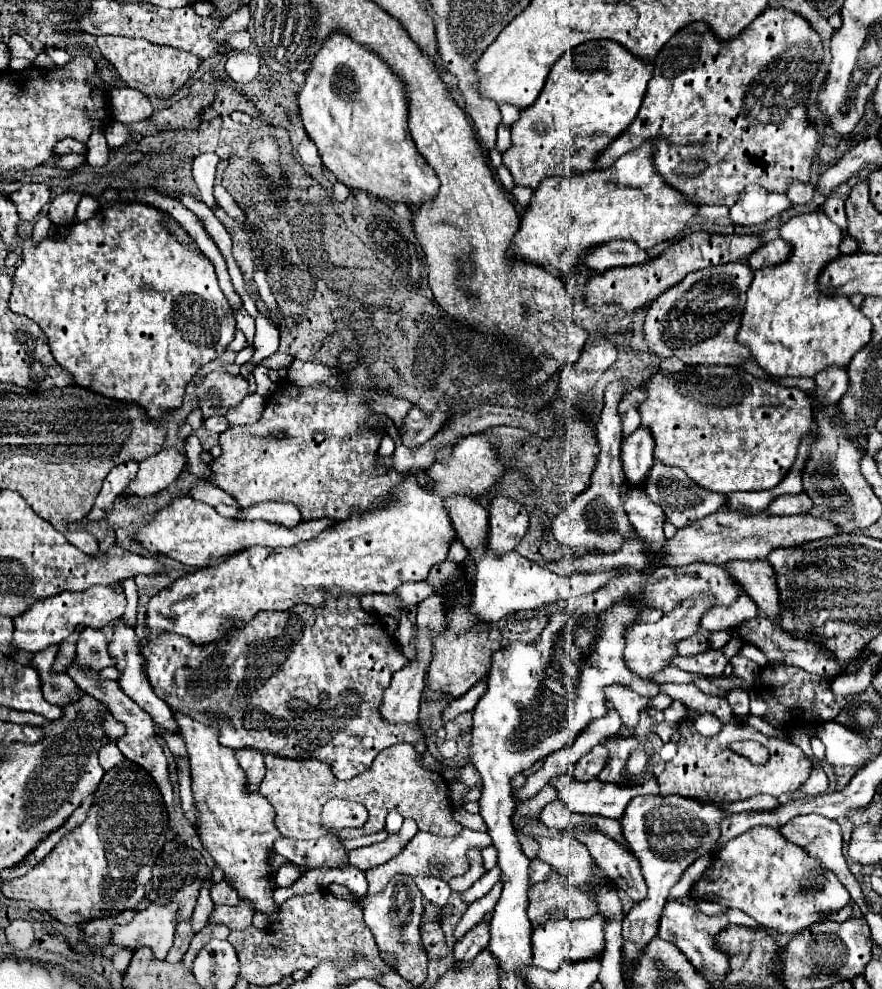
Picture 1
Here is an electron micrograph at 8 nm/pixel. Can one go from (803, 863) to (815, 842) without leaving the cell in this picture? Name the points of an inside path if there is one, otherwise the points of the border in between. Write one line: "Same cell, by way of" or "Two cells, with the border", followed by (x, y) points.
Two cells, with the border (777, 830), (788, 841), (806, 849), (812, 857), (815, 857), (815, 860), (819, 860), (821, 864), (824, 864), (825, 868), (837, 873), (840, 880)

